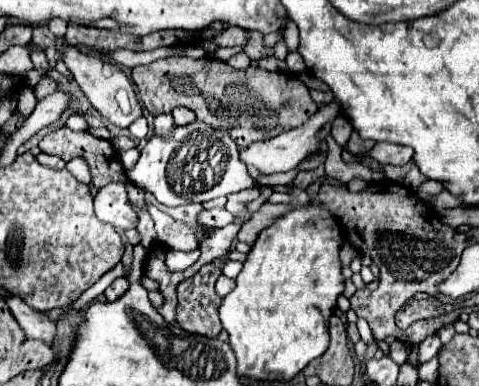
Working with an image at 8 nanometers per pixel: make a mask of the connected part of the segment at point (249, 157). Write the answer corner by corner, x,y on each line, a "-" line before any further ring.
332,99
330,103
322,103
322,105
318,107
318,111
316,111
304,125
300,125
300,127
296,127
296,129
290,129
290,131
278,135
276,139
252,143
248,149
242,151
240,157
242,157
242,161
244,161
246,165
258,167
264,175
292,171
304,157
308,157
308,155
312,155
312,153
316,153
316,151
320,149
320,143
318,143
318,131
320,131
326,123
334,121
334,117
338,115
338,111
340,111
340,107
336,107
336,101
334,101
334,99

